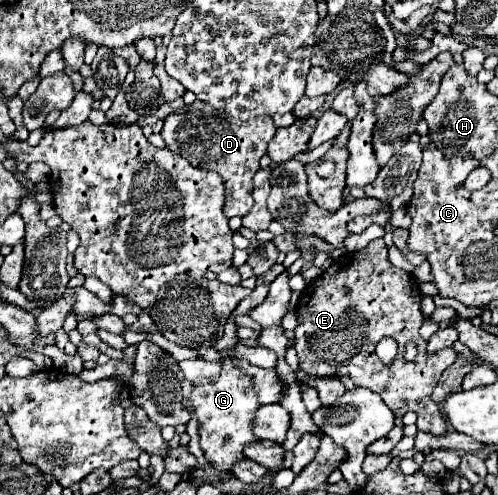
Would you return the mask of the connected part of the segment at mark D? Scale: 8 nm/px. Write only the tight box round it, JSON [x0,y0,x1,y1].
[161,101,277,217]

